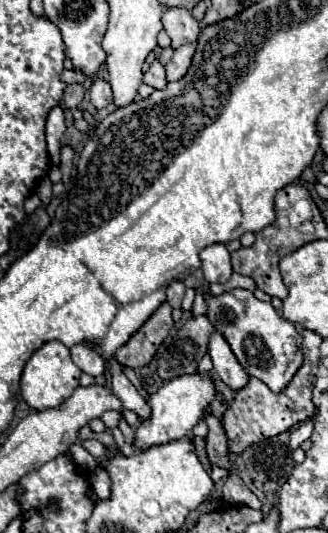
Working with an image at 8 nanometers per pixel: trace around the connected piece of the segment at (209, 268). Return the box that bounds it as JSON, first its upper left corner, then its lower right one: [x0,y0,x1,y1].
[201,244,231,282]

